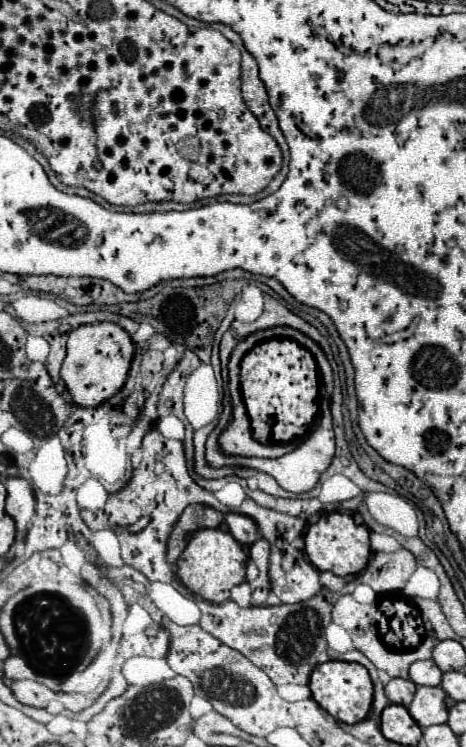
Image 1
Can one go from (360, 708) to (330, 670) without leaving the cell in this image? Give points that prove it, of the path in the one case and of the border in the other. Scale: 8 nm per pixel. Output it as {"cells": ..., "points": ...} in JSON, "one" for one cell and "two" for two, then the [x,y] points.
{"cells":"one","points":[[345,687]]}

